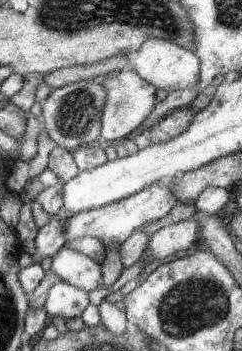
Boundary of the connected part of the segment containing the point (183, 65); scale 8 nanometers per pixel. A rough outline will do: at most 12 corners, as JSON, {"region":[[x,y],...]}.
{"region":[[149,38],[131,69],[168,92],[200,78],[200,59],[187,48]]}

